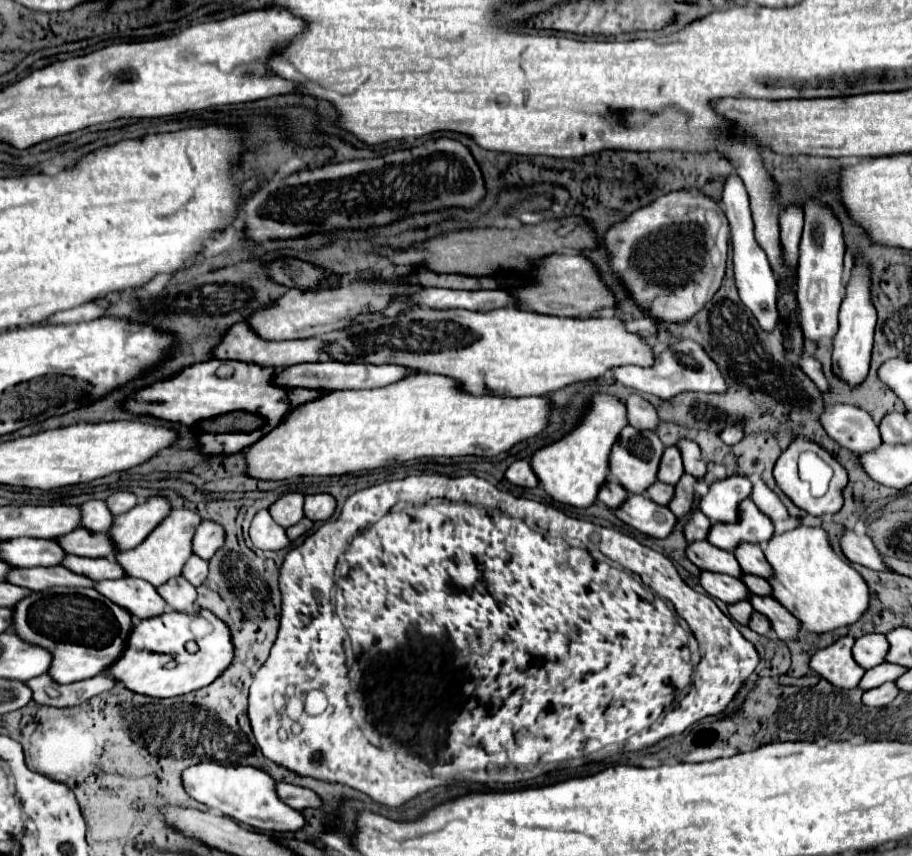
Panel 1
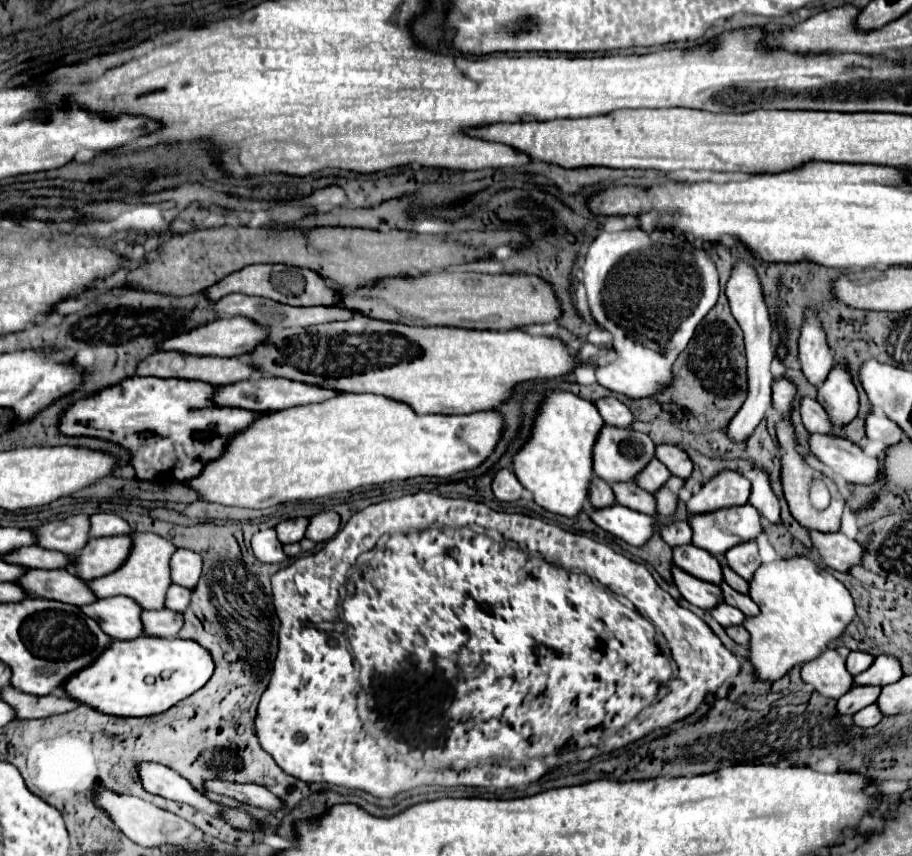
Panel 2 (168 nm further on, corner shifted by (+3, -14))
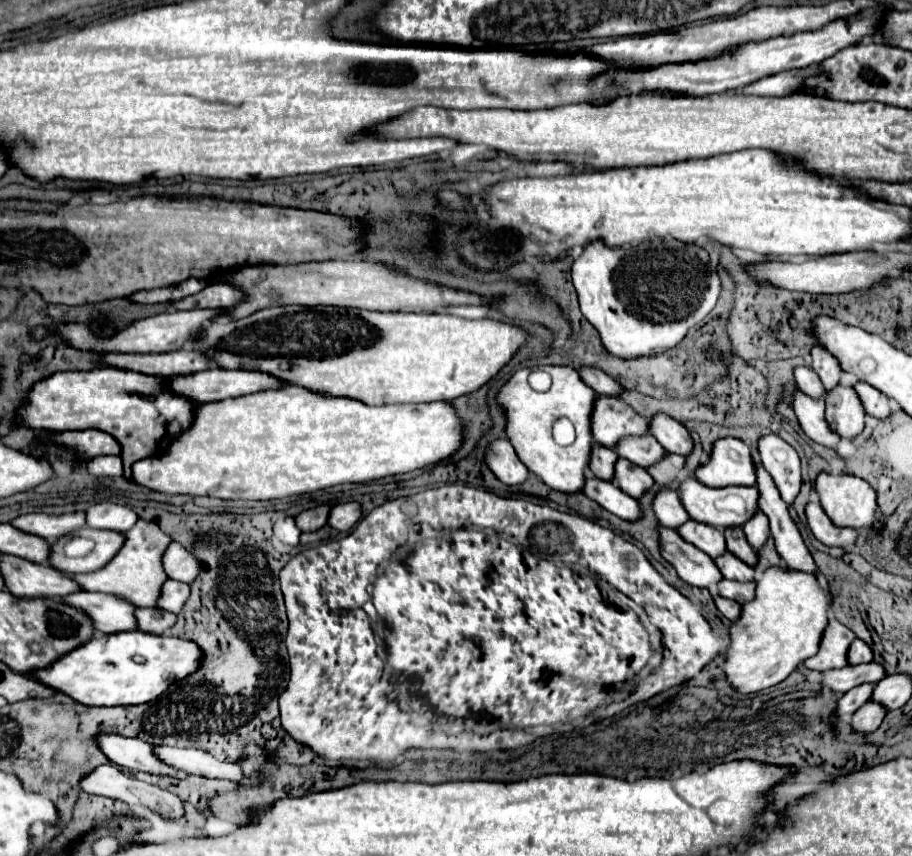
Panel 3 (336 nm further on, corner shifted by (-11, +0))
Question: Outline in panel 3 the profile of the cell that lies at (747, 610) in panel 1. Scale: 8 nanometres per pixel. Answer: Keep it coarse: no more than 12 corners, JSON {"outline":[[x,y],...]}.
{"outline":[[721,580],[717,592],[739,604],[755,596],[757,582]]}

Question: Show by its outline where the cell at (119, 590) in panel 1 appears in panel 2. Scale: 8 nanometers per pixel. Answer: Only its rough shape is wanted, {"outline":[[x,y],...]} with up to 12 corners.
{"outline":[[127,596],[81,608],[111,640],[143,636],[143,608]]}

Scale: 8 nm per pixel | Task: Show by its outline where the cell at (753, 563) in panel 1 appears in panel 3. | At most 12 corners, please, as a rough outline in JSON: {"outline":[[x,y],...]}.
{"outline":[[757,508],[743,524],[753,550],[769,538],[769,520]]}

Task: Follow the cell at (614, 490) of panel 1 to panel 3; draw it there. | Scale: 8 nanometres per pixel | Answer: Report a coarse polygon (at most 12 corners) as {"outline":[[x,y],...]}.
{"outline":[[593,444],[589,468],[601,480],[611,480],[617,454]]}

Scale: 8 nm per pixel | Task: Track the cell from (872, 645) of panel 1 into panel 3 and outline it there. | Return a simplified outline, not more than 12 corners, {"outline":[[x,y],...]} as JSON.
{"outline":[[853,640],[847,650],[847,662],[867,664],[871,648],[861,640]]}

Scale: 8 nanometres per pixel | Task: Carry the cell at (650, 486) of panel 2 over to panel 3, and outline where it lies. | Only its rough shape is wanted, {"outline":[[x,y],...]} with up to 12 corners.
{"outline":[[651,434],[625,436],[615,452],[641,468],[665,454]]}

